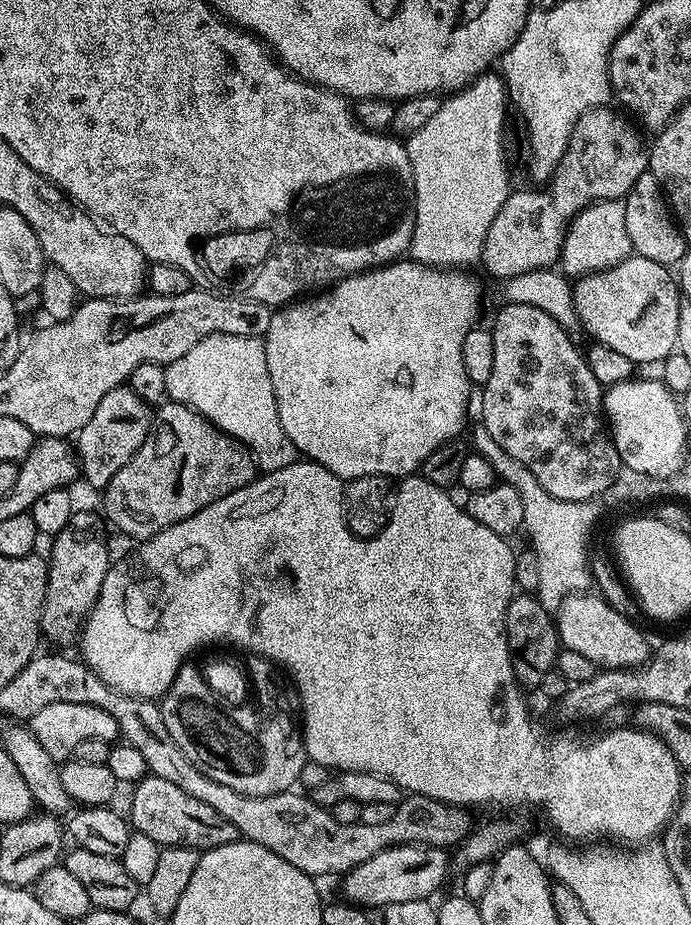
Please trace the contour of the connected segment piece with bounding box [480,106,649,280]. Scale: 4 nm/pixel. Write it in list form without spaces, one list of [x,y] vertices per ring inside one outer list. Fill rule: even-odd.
[[[606,106],[592,108],[586,114],[580,116],[578,122],[575,124],[575,128],[571,132],[570,142],[567,144],[567,150],[564,151],[558,166],[552,170],[552,178],[548,184],[548,188],[542,192],[538,190],[520,190],[516,192],[514,190],[509,193],[506,202],[503,203],[502,210],[498,212],[497,217],[494,218],[494,222],[491,223],[490,230],[487,231],[486,242],[483,243],[481,263],[485,264],[490,275],[496,278],[500,277],[500,280],[507,280],[520,275],[520,273],[534,271],[534,269],[553,267],[559,261],[560,252],[564,246],[564,236],[568,230],[568,225],[572,223],[573,217],[593,203],[601,200],[620,200],[627,196],[637,178],[648,170],[648,157],[645,145],[643,148],[637,132],[624,117],[610,111],[610,108]]]

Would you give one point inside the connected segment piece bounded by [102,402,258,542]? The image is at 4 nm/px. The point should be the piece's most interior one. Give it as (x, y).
(186, 462)

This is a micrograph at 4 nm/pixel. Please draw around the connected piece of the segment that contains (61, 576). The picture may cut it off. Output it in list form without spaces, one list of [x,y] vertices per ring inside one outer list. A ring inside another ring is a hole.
[[[77,511],[72,521],[56,533],[52,544],[52,556],[48,566],[48,590],[44,613],[40,619],[40,631],[43,639],[57,644],[57,649],[68,650],[72,643],[79,641],[82,629],[96,605],[102,582],[110,567],[108,544],[104,541],[104,528],[99,515]]]

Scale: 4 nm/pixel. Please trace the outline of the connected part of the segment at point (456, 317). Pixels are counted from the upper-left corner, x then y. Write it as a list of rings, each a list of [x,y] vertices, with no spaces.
[[[404,258],[399,262],[374,268],[370,272],[347,276],[345,280],[331,285],[319,294],[277,307],[262,339],[266,350],[266,366],[270,370],[270,382],[274,386],[278,418],[282,422],[282,430],[286,430],[286,438],[294,442],[297,453],[314,464],[321,464],[345,482],[360,476],[403,478],[419,473],[425,458],[434,454],[434,450],[438,450],[438,446],[442,446],[447,440],[457,439],[464,428],[464,419],[468,416],[470,385],[466,378],[466,366],[462,366],[462,341],[477,323],[480,302],[482,292],[420,292],[420,264]]]

